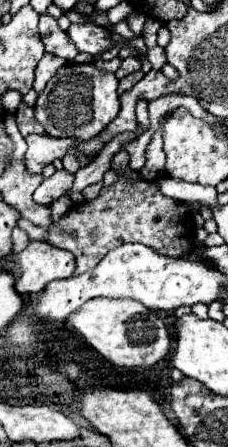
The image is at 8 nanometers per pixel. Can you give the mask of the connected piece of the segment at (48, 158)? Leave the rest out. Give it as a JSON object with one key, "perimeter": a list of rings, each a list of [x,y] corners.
{"perimeter":[[[30,134],[26,136],[28,142],[28,152],[26,152],[26,168],[32,174],[40,174],[42,168],[58,158],[64,158],[72,148],[76,152],[78,162],[82,166],[90,164],[94,160],[92,154],[86,154],[80,150],[82,140],[70,140],[70,138],[52,138],[52,136],[40,136],[40,134]]]}

